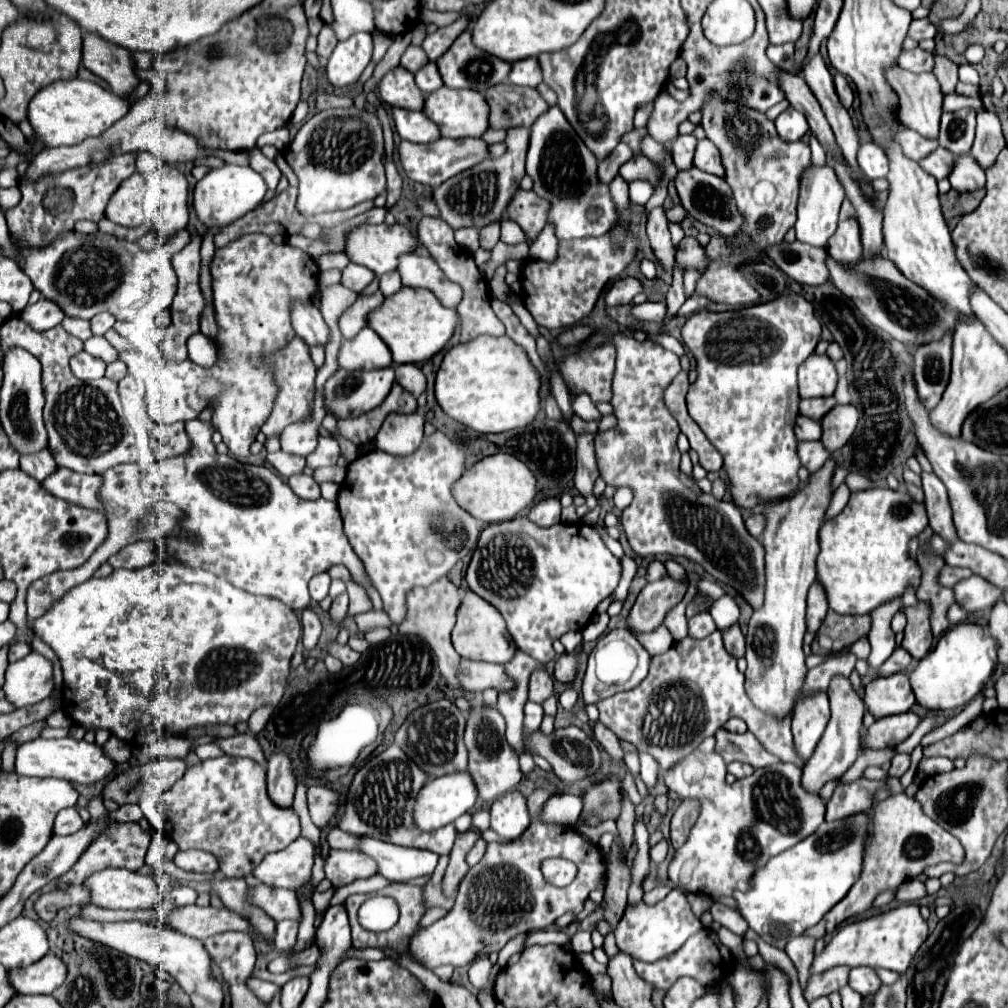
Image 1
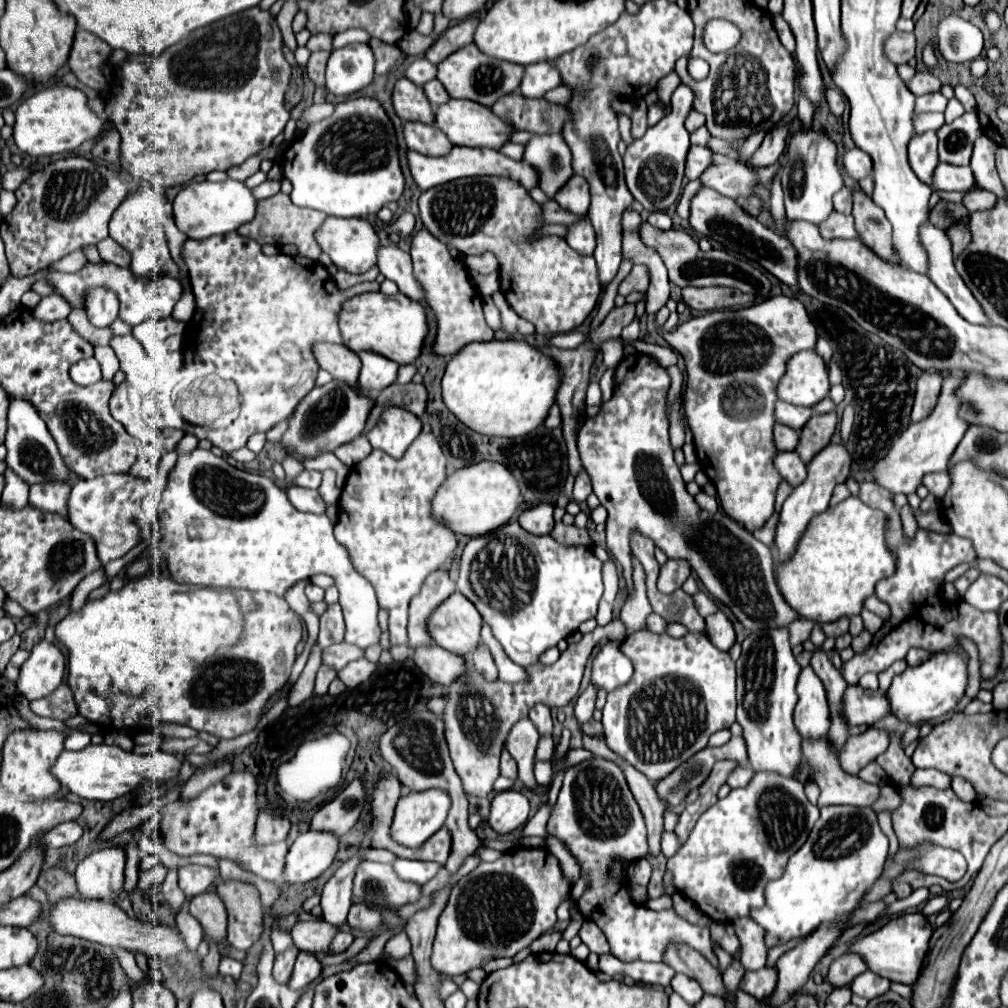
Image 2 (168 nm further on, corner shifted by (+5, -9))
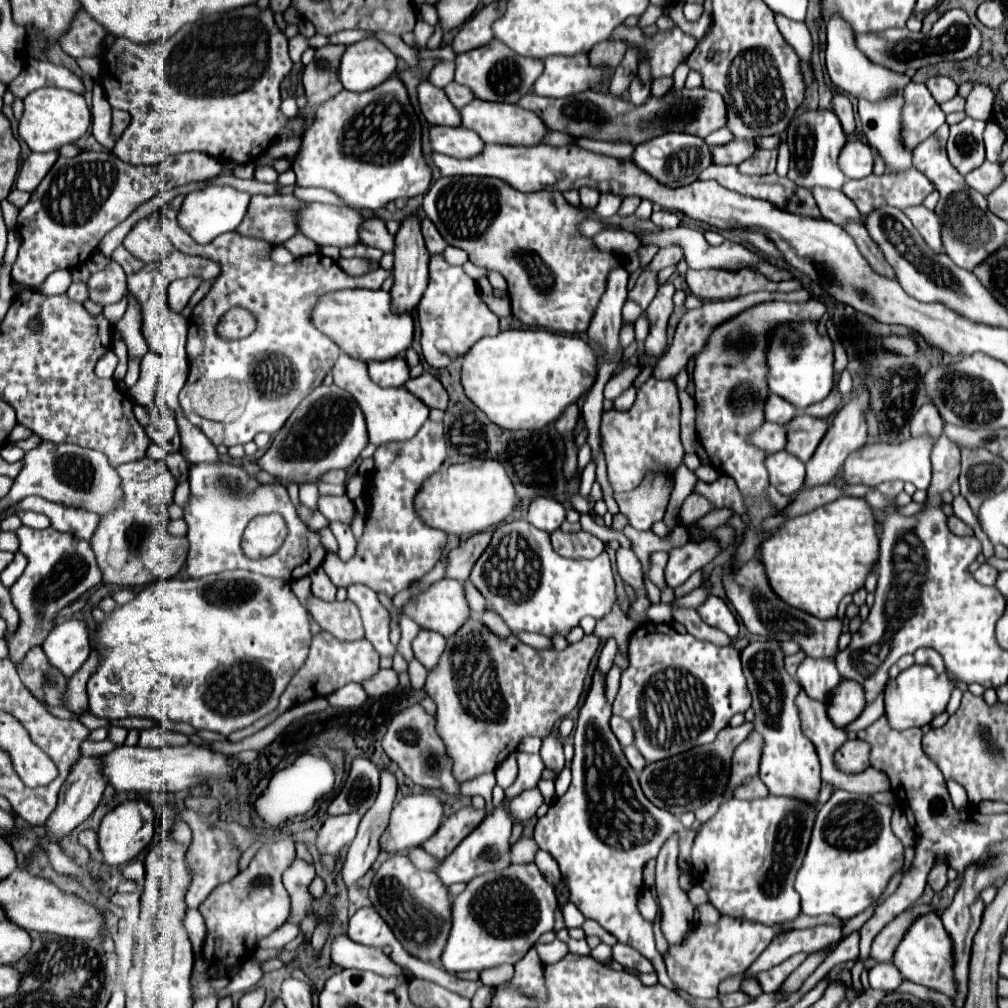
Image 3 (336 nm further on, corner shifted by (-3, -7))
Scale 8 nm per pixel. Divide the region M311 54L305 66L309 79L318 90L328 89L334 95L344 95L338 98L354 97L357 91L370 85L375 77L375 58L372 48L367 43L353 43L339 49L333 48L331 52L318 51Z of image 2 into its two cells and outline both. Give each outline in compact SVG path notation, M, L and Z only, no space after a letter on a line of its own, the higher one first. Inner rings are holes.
M353 43L339 49L333 48L326 67L324 91L328 89L334 95L344 95L338 98L354 97L357 91L370 85L375 77L374 68L374 54L367 43Z
M318 51L311 52L309 61L305 66L305 71L309 76L309 79L315 84L318 90L324 89L325 86L325 72L330 58L331 52Z

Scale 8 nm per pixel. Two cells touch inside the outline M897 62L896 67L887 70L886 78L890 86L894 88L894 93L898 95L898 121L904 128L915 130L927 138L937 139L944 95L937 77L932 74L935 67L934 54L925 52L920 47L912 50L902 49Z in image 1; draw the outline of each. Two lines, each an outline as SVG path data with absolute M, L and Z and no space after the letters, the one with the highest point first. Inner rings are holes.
M920 47L912 50L902 49L901 55L898 55L897 62L900 68L904 68L914 74L932 72L935 67L934 54L925 52Z
M897 65L887 70L886 78L890 86L894 88L894 93L898 95L898 121L902 126L915 130L927 138L937 139L944 95L935 74L932 72L914 74Z

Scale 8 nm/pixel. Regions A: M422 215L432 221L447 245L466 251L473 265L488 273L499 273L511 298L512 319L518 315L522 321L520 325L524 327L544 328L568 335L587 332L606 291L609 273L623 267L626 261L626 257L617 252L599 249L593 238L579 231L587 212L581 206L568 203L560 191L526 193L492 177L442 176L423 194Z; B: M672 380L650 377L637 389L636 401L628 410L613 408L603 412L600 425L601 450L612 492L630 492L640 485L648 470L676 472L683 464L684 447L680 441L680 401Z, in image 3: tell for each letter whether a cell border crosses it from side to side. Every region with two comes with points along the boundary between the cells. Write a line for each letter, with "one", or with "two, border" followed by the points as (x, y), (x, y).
A: one
B: one

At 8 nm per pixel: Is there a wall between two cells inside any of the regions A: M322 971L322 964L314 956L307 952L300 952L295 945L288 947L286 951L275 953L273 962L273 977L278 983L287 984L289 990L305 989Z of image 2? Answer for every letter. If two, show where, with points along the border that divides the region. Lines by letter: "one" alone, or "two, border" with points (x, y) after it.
A: two, border (300, 952), (295, 958), (287, 983)

